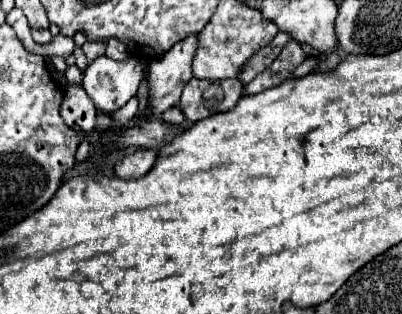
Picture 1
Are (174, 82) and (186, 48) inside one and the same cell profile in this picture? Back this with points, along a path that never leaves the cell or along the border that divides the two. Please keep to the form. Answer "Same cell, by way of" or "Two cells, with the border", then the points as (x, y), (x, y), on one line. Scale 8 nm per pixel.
Same cell, by way of (184, 57)

